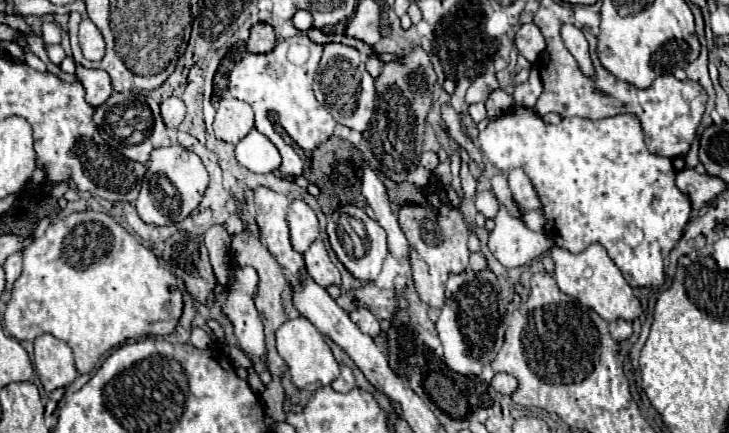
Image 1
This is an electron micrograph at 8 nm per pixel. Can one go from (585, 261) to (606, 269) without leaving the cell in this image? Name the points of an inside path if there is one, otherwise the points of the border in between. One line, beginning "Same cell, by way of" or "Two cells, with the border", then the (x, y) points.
Same cell, by way of (596, 259)

